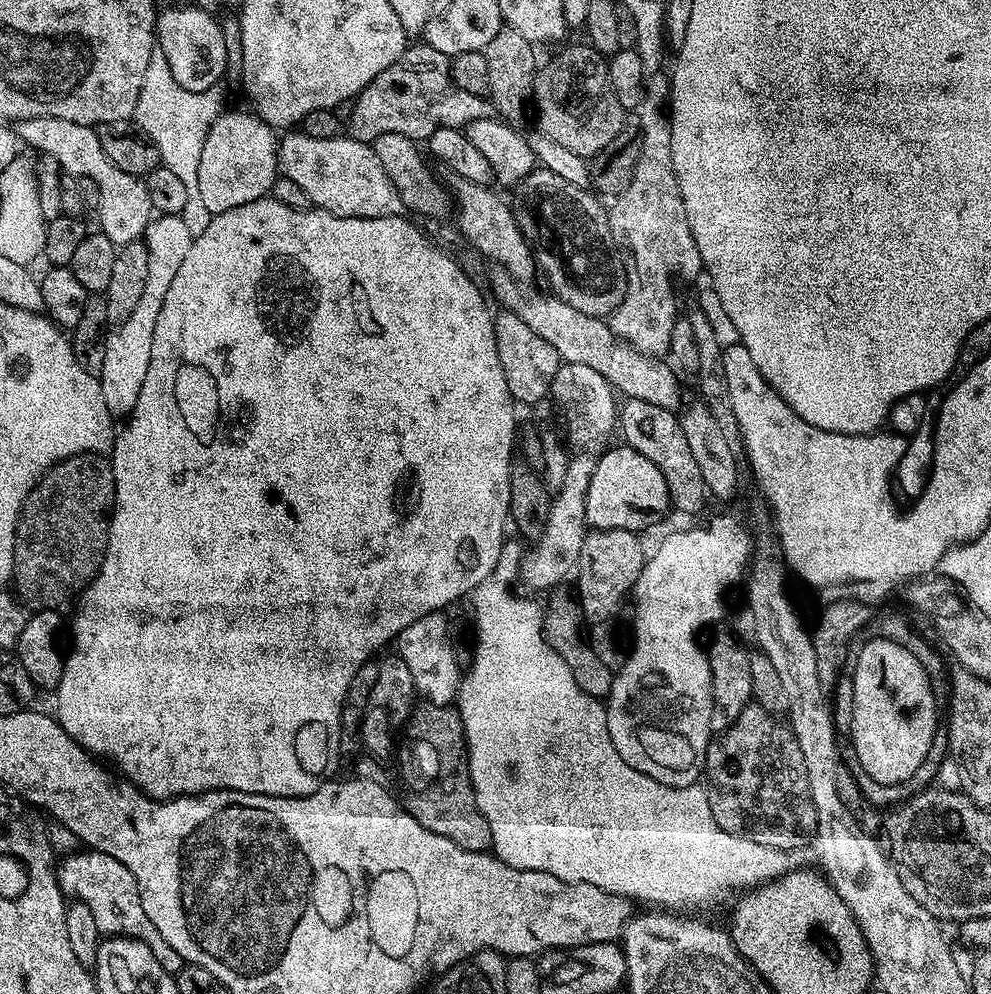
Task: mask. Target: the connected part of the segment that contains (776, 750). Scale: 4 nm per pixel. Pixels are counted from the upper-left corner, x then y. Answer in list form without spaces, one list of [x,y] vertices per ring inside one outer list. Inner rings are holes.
[[[755,702],[747,704],[742,710],[742,714],[738,714],[738,718],[732,725],[726,731],[719,733],[709,743],[708,753],[704,756],[702,784],[708,790],[710,814],[714,814],[714,822],[718,822],[718,826],[722,830],[726,830],[726,834],[737,836],[738,838],[746,838],[750,842],[758,842],[758,846],[772,846],[775,849],[794,849],[811,843],[815,834],[816,807],[812,801],[812,791],[810,790],[810,782],[806,774],[806,762],[802,758],[802,750],[798,750],[798,738],[794,738],[791,727],[783,719],[767,712],[760,704]]]

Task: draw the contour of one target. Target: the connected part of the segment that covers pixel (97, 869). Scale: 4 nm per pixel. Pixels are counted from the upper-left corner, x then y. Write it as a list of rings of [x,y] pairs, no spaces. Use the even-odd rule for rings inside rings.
[[[76,850],[61,862],[60,868],[55,869],[56,883],[65,897],[73,901],[85,904],[87,909],[94,914],[94,922],[98,922],[98,930],[105,937],[129,936],[131,940],[141,940],[146,946],[150,946],[150,954],[158,958],[158,962],[167,972],[173,974],[184,967],[185,961],[158,934],[158,926],[150,922],[150,917],[146,914],[146,909],[142,906],[142,894],[138,894],[138,882],[134,882],[134,874],[118,862],[111,854],[102,854],[91,850]]]

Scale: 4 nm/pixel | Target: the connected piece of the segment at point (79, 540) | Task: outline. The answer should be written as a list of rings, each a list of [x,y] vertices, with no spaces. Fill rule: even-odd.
[[[83,452],[77,456],[71,456],[65,460],[59,460],[53,468],[45,472],[43,478],[32,487],[30,494],[24,499],[24,505],[16,519],[16,537],[14,538],[14,566],[12,567],[11,583],[14,585],[15,595],[21,604],[32,612],[58,612],[68,614],[73,611],[74,605],[80,599],[80,593],[88,587],[100,569],[100,563],[104,561],[104,551],[108,545],[108,531],[112,525],[112,510],[116,506],[116,483],[109,457],[95,452]]]

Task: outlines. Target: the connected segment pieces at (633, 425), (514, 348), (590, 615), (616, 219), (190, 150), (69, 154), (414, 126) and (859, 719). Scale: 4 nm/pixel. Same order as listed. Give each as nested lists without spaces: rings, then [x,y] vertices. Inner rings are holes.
[[[625,399],[618,408],[618,436],[627,447],[633,448],[648,458],[662,472],[666,480],[666,490],[673,509],[680,512],[696,512],[706,501],[706,489],[702,482],[702,474],[698,470],[698,462],[690,455],[690,446],[686,446],[686,437],[682,434],[677,413],[675,411],[654,406],[650,402]]]
[[[497,311],[494,316],[494,338],[498,346],[498,358],[502,362],[502,374],[506,374],[506,386],[510,386],[510,394],[517,405],[529,404],[535,406],[551,393],[554,374],[560,369],[562,363],[559,354],[546,342],[546,338],[538,338],[522,318],[513,312]]]
[[[592,530],[585,535],[574,569],[575,591],[585,621],[597,624],[603,620],[612,620],[615,612],[623,606],[624,599],[627,596],[629,599],[646,559],[640,539],[637,533],[630,530]]]
[[[667,83],[656,84],[647,89],[644,94],[644,101],[640,103],[638,109],[638,123],[640,125],[640,153],[638,154],[638,162],[634,166],[634,174],[630,178],[630,186],[626,186],[626,190],[621,196],[615,197],[613,208],[608,212],[608,225],[612,227],[615,239],[617,241],[625,240],[628,243],[628,248],[632,251],[632,268],[627,273],[628,285],[624,291],[622,302],[613,310],[611,316],[607,317],[606,323],[608,328],[620,340],[627,340],[629,344],[633,344],[640,352],[645,352],[647,356],[657,358],[663,357],[670,346],[670,330],[674,328],[674,322],[678,319],[676,312],[676,292],[672,289],[672,276],[696,276],[701,275],[704,263],[702,262],[702,254],[698,254],[698,242],[694,242],[694,234],[690,230],[690,222],[686,218],[686,206],[682,202],[682,194],[678,190],[678,182],[674,174],[674,162],[672,161],[672,121],[670,119],[670,88]]]
[[[157,50],[152,53],[146,66],[136,103],[135,127],[158,150],[161,165],[166,170],[171,170],[186,186],[186,206],[182,215],[193,238],[202,234],[206,226],[210,226],[214,215],[206,210],[202,194],[198,194],[198,158],[202,158],[202,146],[206,143],[206,134],[210,134],[210,126],[214,126],[214,122],[226,108],[220,91],[219,87],[207,88],[204,92],[182,90],[182,86],[178,86],[178,82],[174,82],[174,78],[168,73],[164,53]]]
[[[39,116],[19,121],[15,129],[17,136],[27,147],[29,144],[30,147],[37,148],[37,153],[54,158],[61,173],[77,178],[94,178],[94,186],[98,186],[98,202],[94,212],[95,215],[100,215],[99,231],[110,238],[110,242],[121,246],[139,241],[143,237],[149,222],[154,218],[154,209],[150,194],[146,194],[144,180],[139,176],[126,174],[126,170],[118,170],[118,166],[114,166],[114,162],[106,158],[106,152],[98,142],[95,127],[66,122],[66,118]]]
[[[425,42],[408,46],[399,58],[387,66],[372,82],[356,95],[351,105],[352,113],[346,116],[346,132],[349,137],[367,142],[378,139],[382,134],[402,134],[417,142],[427,141],[430,134],[439,128],[467,128],[470,122],[478,118],[491,117],[494,109],[491,99],[474,94],[466,94],[454,82],[450,58],[445,53],[432,49]]]
[[[877,638],[865,640],[859,646],[860,653],[857,656],[855,653],[853,668],[850,668],[852,749],[858,754],[858,762],[862,762],[862,770],[866,770],[868,779],[882,784],[901,784],[911,778],[918,766],[922,766],[922,758],[926,758],[926,750],[930,750],[930,742],[934,738],[938,705],[930,690],[930,678],[926,678],[926,670],[922,670],[918,658],[898,642]]]

